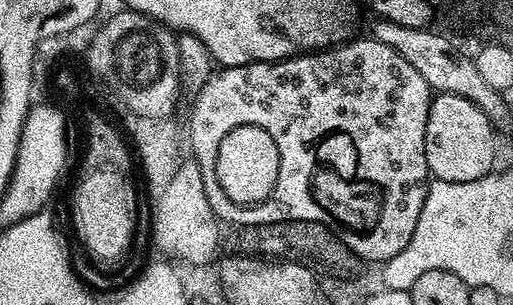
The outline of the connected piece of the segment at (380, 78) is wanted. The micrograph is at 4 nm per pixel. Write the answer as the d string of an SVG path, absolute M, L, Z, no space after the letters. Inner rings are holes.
M362 36L354 37L344 44L338 44L332 48L326 48L308 54L298 54L295 58L282 58L279 62L252 62L246 66L227 66L210 73L209 77L200 83L201 91L197 94L197 99L193 102L193 111L189 114L189 138L187 137L187 146L191 151L194 161L202 176L202 186L206 190L206 198L210 202L210 207L217 218L225 214L226 217L241 219L248 222L269 221L275 218L322 218L323 220L338 220L339 223L346 225L349 232L349 244L354 250L361 251L361 254L369 255L370 258L377 259L380 264L387 263L390 257L401 250L405 245L406 238L413 231L413 222L416 222L417 211L421 207L421 198L424 193L424 181L427 176L426 164L427 148L427 116L429 115L429 106L434 100L427 80L419 76L418 70L395 48L387 48L387 44L379 44L373 38ZM237 118L243 118L247 122L259 124L267 134L273 136L275 144L275 154L277 154L277 172L275 172L275 189L271 192L269 204L261 207L238 208L227 204L221 192L211 190L209 186L209 168L213 166L213 150L217 146L217 140L221 138L221 132L225 132L229 126L237 124Z

